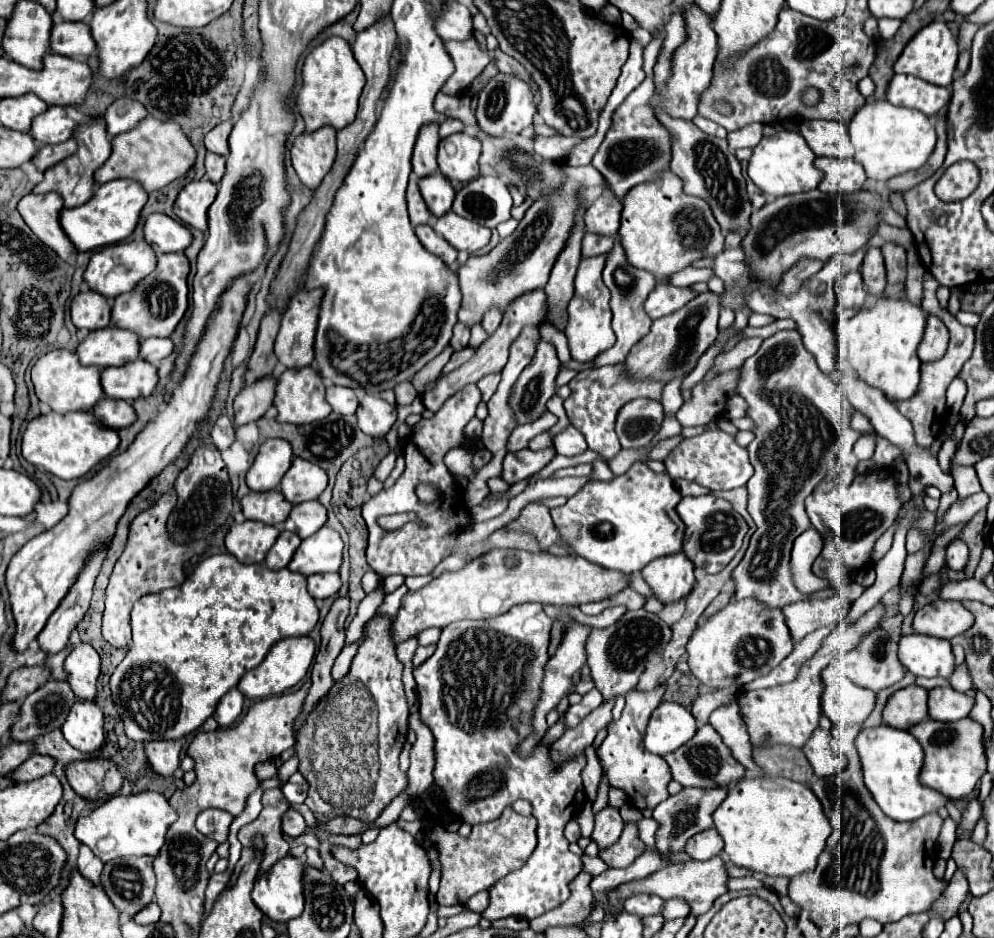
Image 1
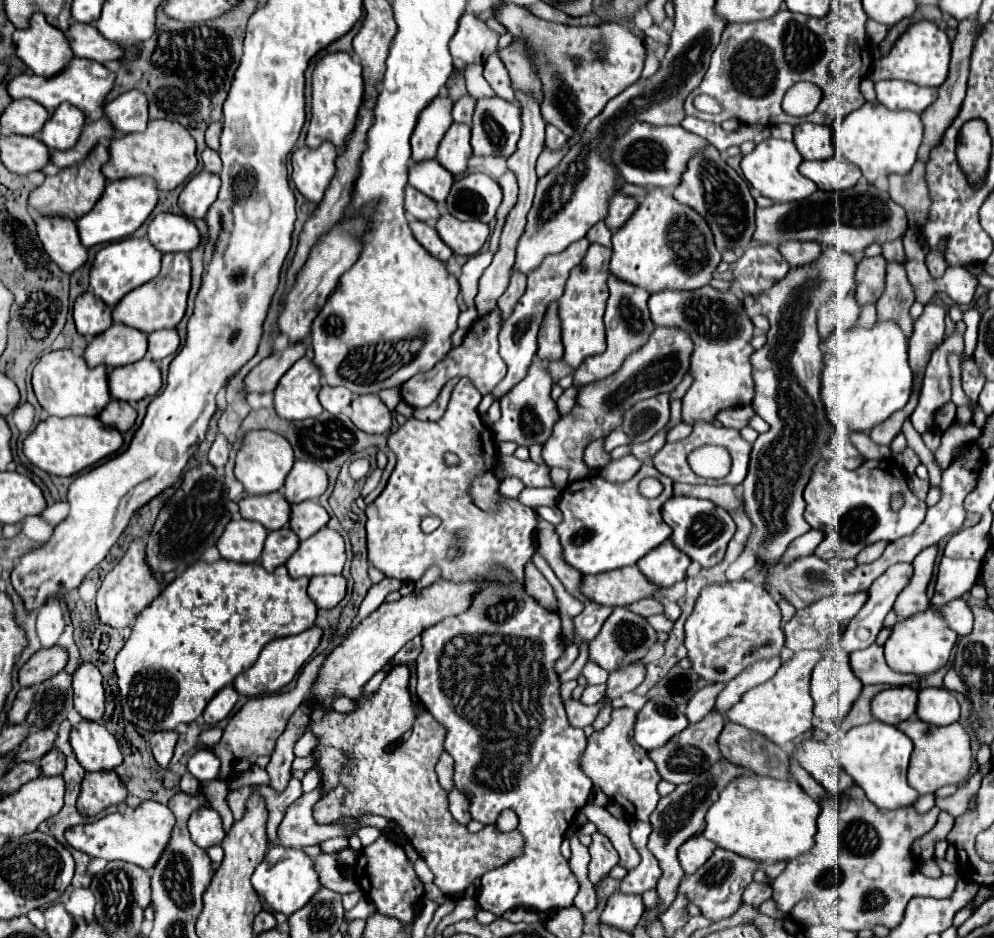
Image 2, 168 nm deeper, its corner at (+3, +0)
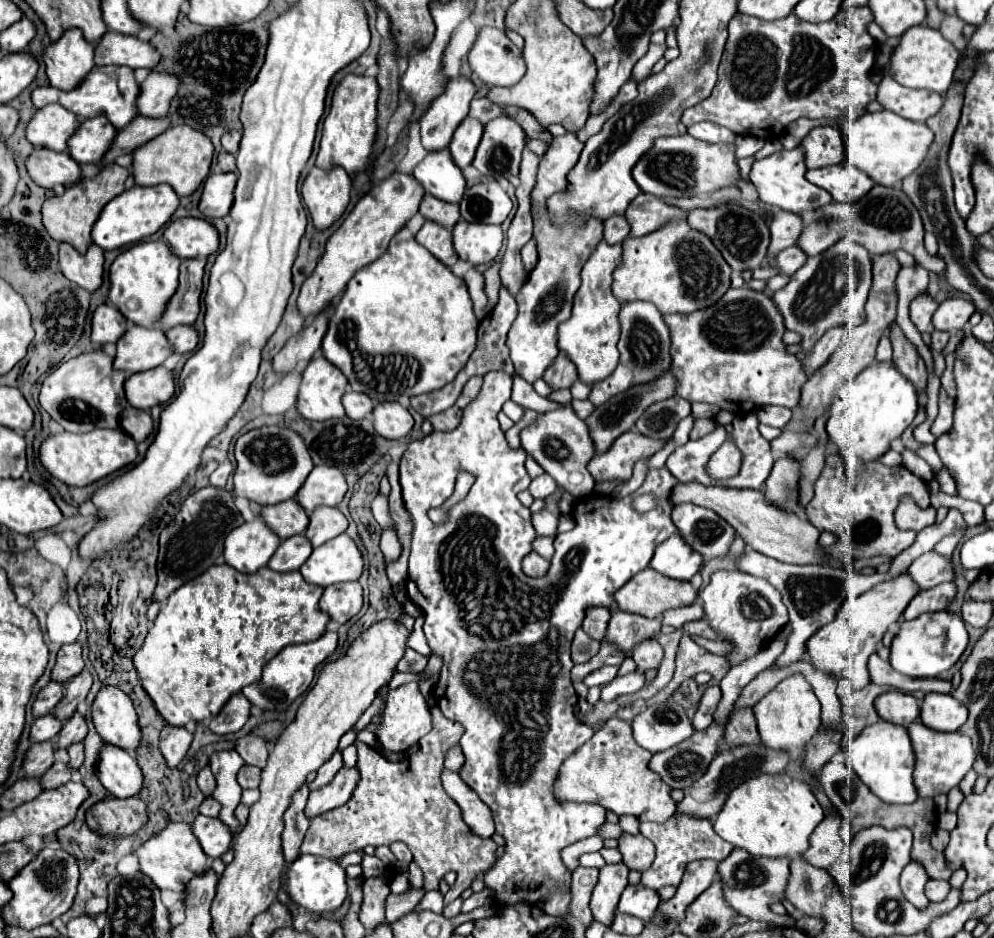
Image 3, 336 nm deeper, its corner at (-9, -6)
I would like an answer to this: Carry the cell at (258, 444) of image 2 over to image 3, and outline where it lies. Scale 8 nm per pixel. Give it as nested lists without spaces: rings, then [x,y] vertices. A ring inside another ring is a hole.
[[[270,425],[252,429],[238,437],[234,453],[236,453],[234,493],[260,505],[274,505],[292,499],[314,467],[302,437],[288,427]]]

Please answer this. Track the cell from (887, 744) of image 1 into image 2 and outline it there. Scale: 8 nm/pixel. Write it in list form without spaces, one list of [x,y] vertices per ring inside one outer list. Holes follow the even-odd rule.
[[[870,721],[868,725],[852,727],[852,731],[844,733],[844,737],[838,741],[838,749],[842,767],[864,789],[866,797],[876,807],[898,809],[904,805],[912,805],[918,799],[916,789],[912,789],[906,781],[912,741],[898,727],[880,721]]]

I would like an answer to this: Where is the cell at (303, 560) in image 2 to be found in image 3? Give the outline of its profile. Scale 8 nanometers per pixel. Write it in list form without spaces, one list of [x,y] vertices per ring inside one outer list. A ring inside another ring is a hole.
[[[342,533],[332,541],[316,547],[308,561],[300,567],[300,573],[308,583],[320,587],[342,581],[356,581],[362,575],[360,549],[346,533]]]

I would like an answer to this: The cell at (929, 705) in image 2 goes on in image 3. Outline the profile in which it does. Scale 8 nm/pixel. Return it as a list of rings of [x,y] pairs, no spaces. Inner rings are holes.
[[[928,693],[920,709],[920,721],[934,731],[958,731],[966,717],[968,709],[948,693]]]

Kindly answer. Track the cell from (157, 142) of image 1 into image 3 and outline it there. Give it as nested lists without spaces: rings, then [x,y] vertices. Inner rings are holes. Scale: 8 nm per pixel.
[[[176,125],[168,127],[162,135],[154,137],[146,145],[134,149],[132,153],[132,175],[136,185],[160,185],[168,183],[178,197],[192,195],[200,183],[208,177],[210,173],[210,163],[212,163],[214,147],[204,133],[196,129],[188,129],[188,125]]]

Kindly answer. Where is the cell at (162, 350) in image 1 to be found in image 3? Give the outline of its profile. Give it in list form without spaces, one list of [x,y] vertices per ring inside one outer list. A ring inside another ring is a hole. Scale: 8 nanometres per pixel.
[[[186,325],[172,327],[166,331],[166,337],[174,347],[174,353],[180,353],[180,355],[194,351],[198,345],[198,333],[194,327],[186,327]]]

